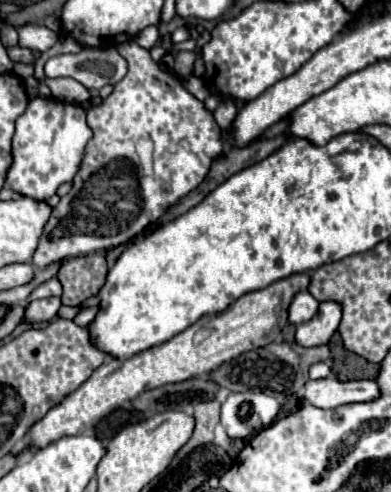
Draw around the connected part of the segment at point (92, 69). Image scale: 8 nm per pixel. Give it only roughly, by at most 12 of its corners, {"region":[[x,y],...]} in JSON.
{"region":[[114,47],[50,57],[48,79],[86,89],[118,83],[128,71]]}

